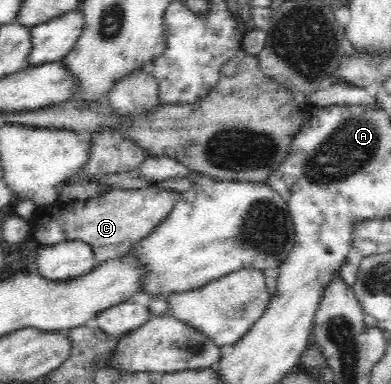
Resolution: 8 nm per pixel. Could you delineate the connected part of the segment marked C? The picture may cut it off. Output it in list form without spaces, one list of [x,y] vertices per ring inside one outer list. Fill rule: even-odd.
[[[151,183],[145,188],[115,188],[109,194],[86,201],[38,209],[29,219],[30,236],[44,246],[81,240],[92,246],[94,259],[100,264],[135,250],[137,242],[171,212],[179,198],[179,193],[162,186],[162,183]]]

